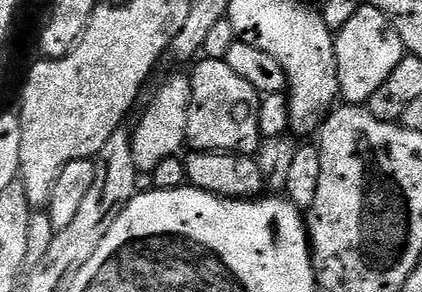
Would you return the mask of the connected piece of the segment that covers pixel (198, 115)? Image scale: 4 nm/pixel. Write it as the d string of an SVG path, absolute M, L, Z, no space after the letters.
M200 58L195 61L196 69L190 72L192 93L186 118L186 144L198 152L255 153L262 137L258 130L258 106L261 93L238 78L224 60Z

